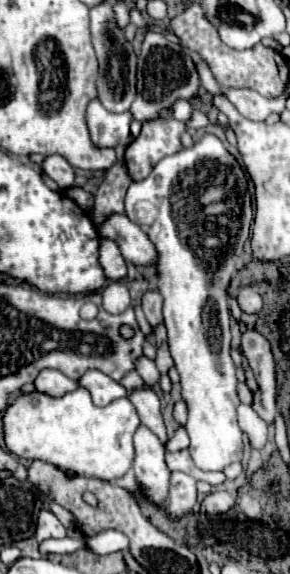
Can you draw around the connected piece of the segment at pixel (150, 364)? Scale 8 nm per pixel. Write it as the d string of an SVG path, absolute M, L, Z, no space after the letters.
M138 356L138 358L134 360L134 370L144 378L144 382L146 382L148 386L158 384L160 372L158 372L154 360L150 360L150 358L146 358L146 356Z

